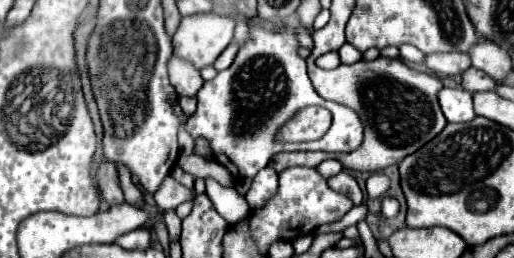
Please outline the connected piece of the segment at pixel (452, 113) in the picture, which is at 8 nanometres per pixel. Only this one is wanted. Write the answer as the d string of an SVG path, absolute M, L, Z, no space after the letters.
M443 88L439 92L439 104L447 122L467 122L475 118L473 96L461 88Z

